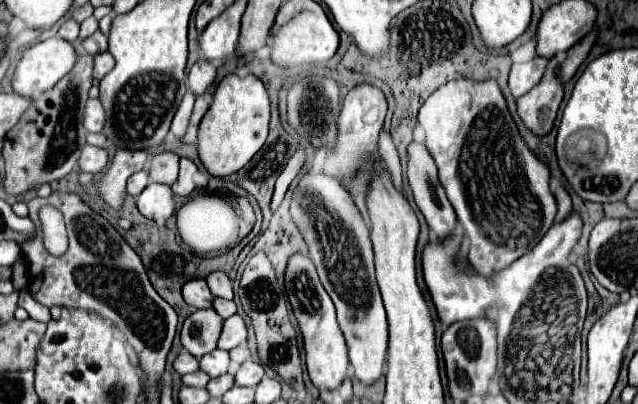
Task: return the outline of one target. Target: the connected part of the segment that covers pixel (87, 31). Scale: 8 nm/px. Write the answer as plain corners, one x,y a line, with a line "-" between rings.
90,16
90,18
86,18
86,20
82,22
80,36
78,36
78,40
76,40
76,50
78,50
78,54
86,54
86,52
80,48
80,42
82,42
86,36
90,36
92,32
96,32
96,30
98,30
98,20
96,20
94,16

